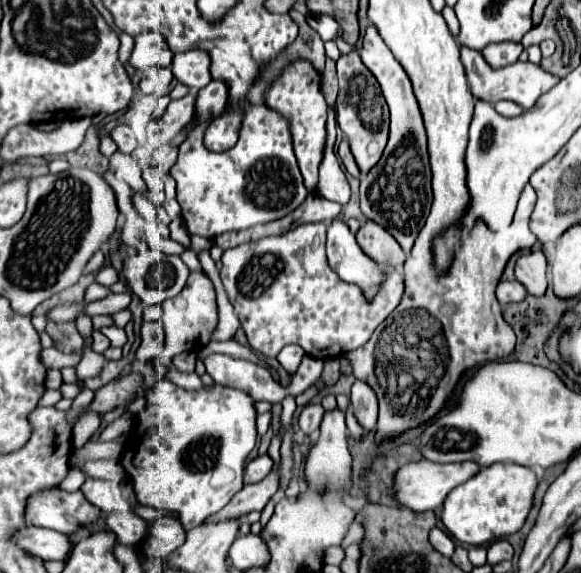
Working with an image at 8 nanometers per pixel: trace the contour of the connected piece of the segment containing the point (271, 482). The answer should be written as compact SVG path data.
M273 438L271 446L269 446L269 452L267 452L273 460L273 468L271 472L261 480L261 482L255 482L255 484L249 484L245 486L241 492L237 492L233 496L233 500L215 516L211 516L209 520L227 520L231 516L243 516L243 514L249 514L253 510L263 510L265 504L277 494L279 490L279 450L277 450L277 438Z

